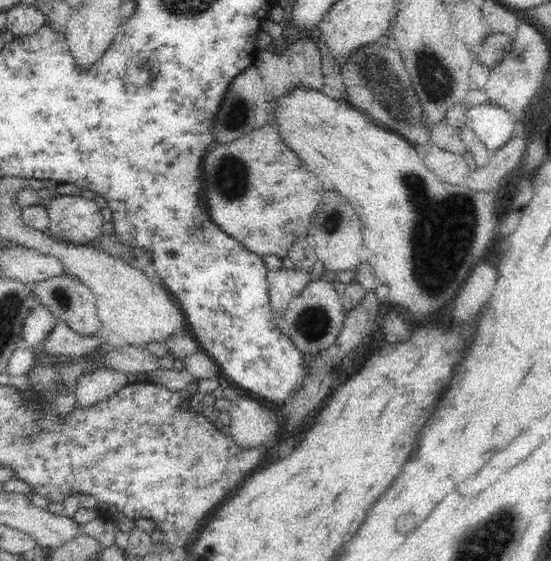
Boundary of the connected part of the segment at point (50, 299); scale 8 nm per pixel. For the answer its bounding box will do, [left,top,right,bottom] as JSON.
[32,277,101,337]

